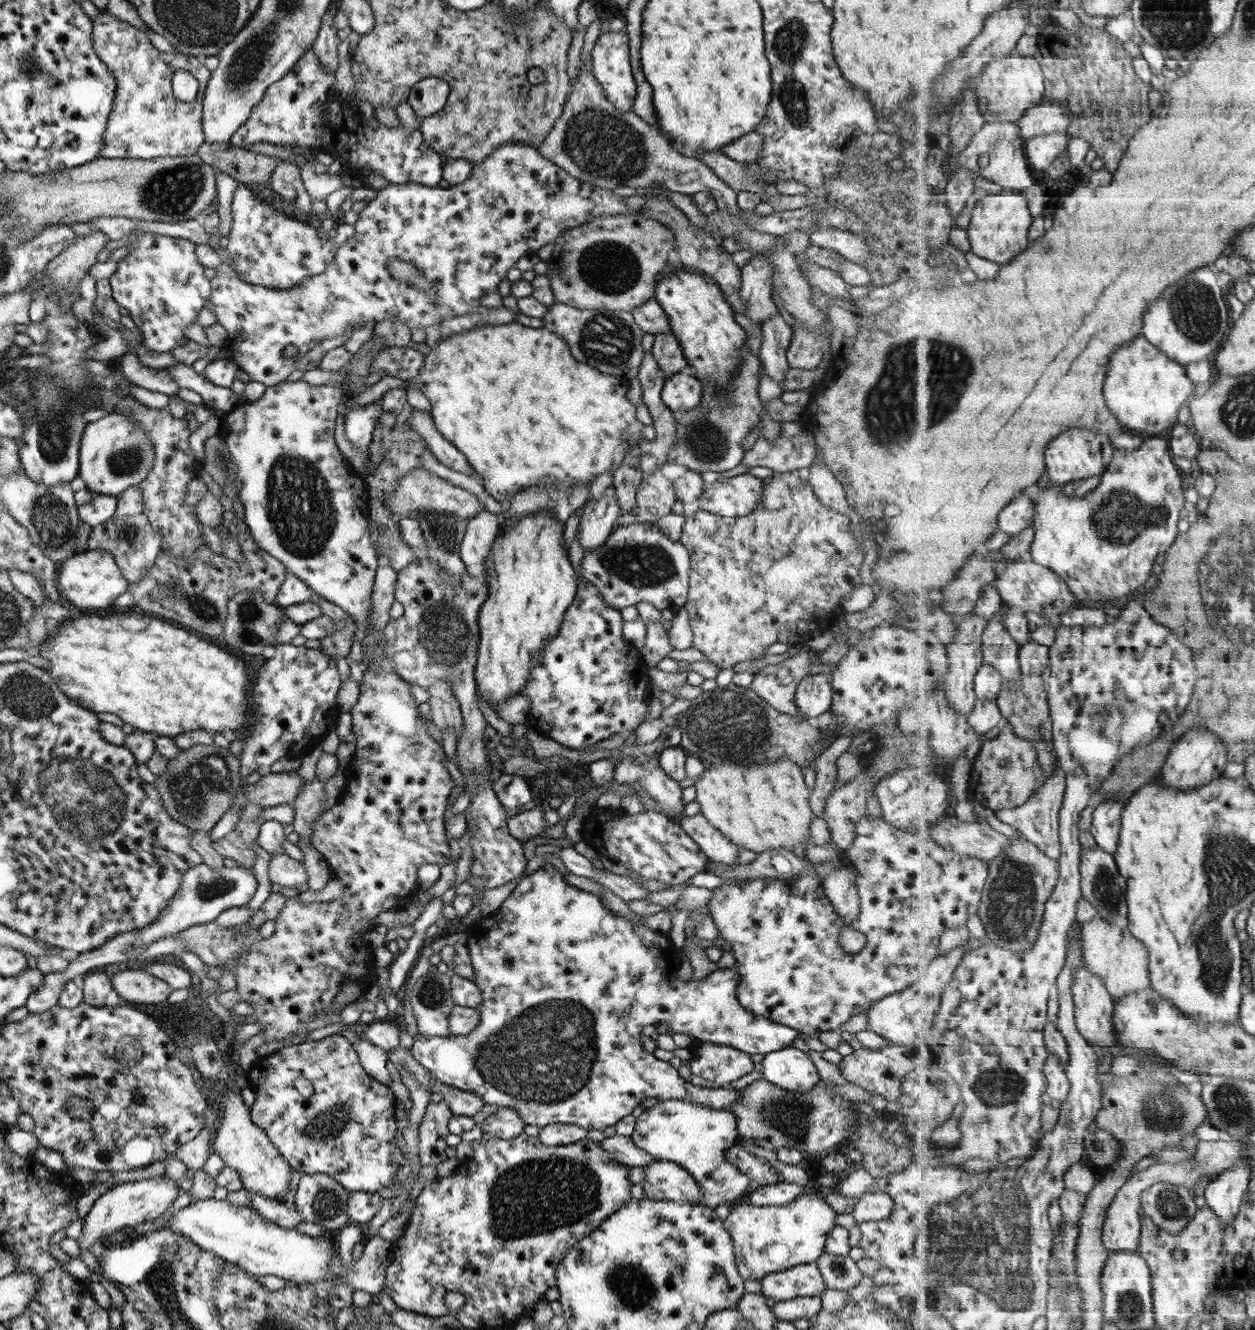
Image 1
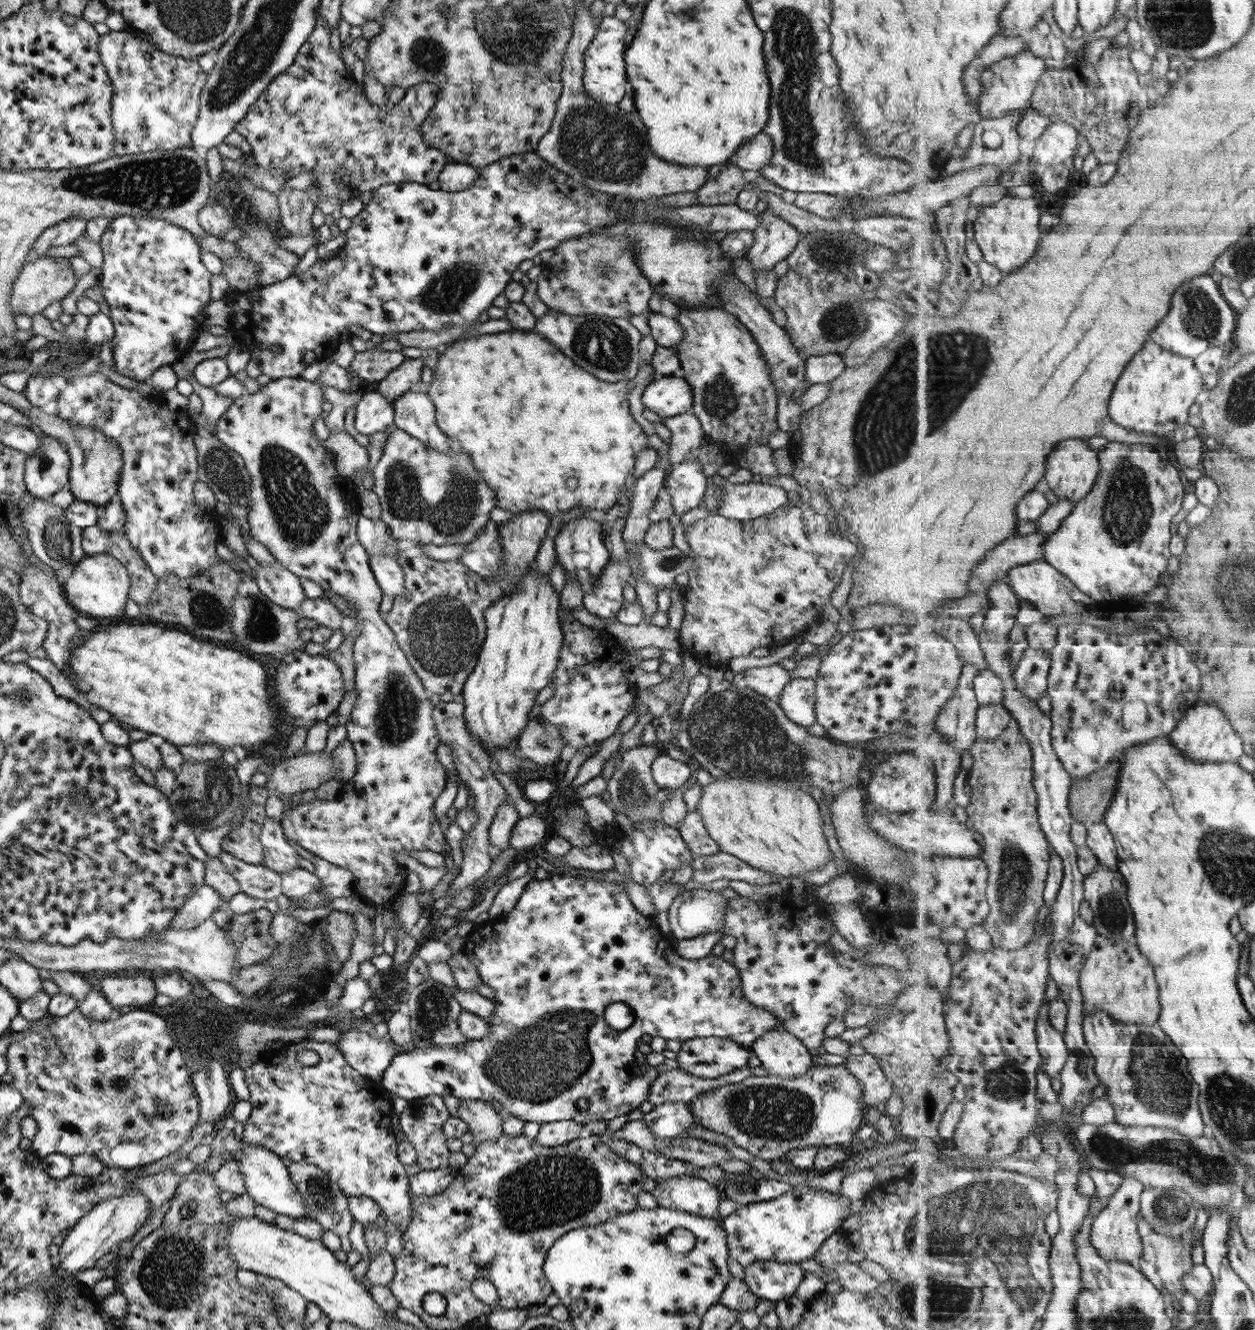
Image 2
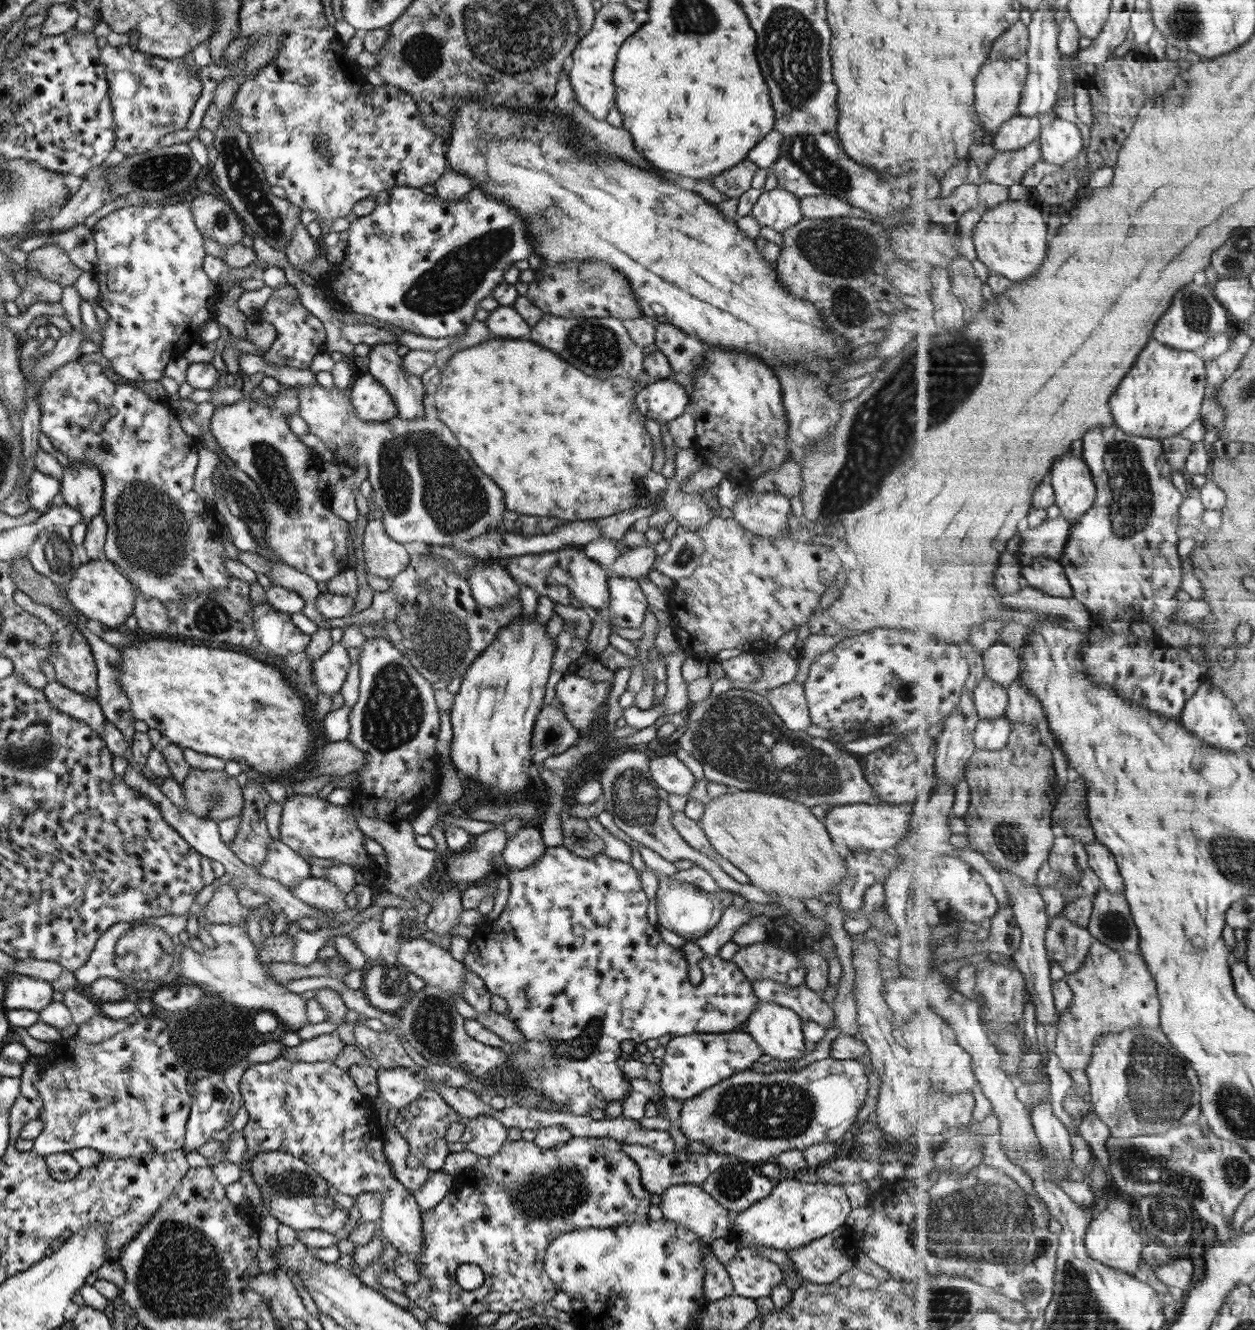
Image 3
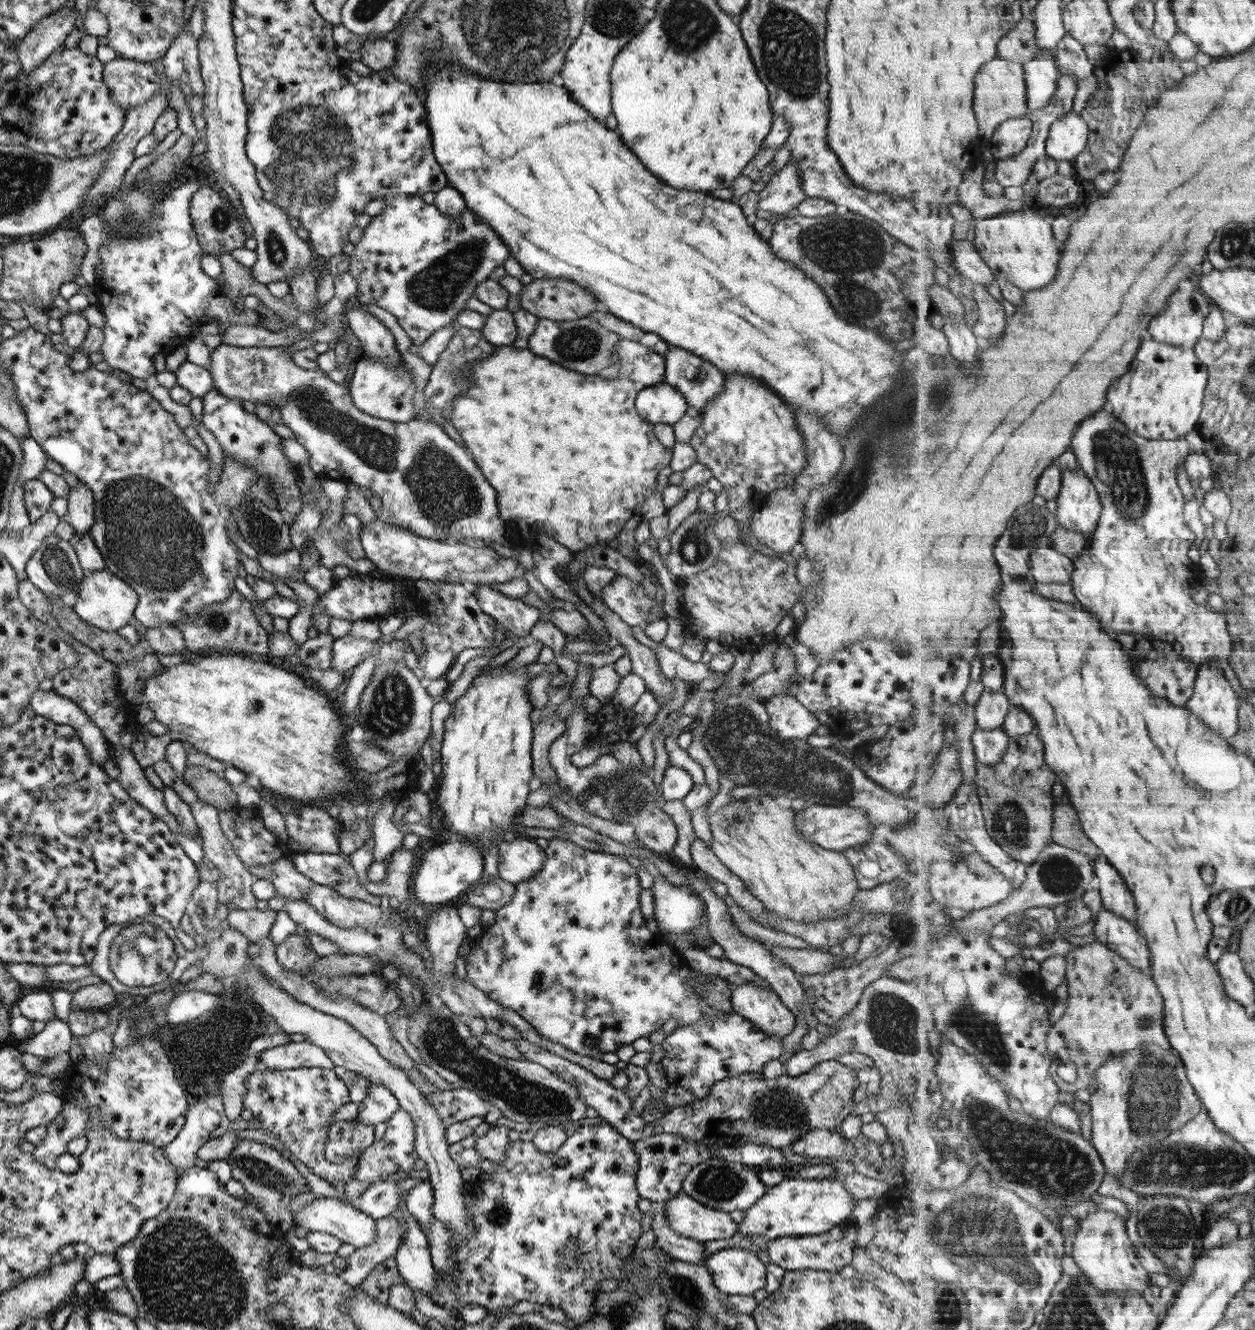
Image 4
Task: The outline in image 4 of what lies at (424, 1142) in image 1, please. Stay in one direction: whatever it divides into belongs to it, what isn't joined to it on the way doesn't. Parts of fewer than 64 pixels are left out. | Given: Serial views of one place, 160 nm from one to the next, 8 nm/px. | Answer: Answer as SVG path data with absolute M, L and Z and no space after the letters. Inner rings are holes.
M464 1088L432 1091L425 1095L425 1098L434 1106L444 1128L471 1116L484 1116L488 1108L485 1102ZM402 1108L397 1109L387 1120L383 1137L371 1143L363 1150L361 1157L357 1158L357 1168L353 1172L353 1180L371 1185L380 1176L397 1173L398 1171L409 1172L415 1160L418 1159L413 1149L414 1124L409 1114Z

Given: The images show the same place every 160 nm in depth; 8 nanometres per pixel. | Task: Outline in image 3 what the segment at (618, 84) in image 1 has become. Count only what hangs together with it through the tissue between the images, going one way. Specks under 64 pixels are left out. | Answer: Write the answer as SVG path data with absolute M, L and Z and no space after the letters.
M608 2L603 4L593 15L593 24L587 34L584 34L576 44L576 47L570 52L568 63L570 69L566 70L573 94L574 100L587 112L592 114L595 120L604 120L605 115L614 105L615 87L612 81L612 70L614 67L616 52L621 43L631 36L638 28L639 23L633 20L633 11L629 11L624 4L615 4Z

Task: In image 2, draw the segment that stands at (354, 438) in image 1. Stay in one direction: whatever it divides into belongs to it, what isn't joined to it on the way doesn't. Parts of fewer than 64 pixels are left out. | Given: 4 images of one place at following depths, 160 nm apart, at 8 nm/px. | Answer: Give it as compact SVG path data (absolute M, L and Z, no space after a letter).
M360 389L360 399L354 404L353 428L359 434L370 435L381 432L393 424L392 404L376 390Z

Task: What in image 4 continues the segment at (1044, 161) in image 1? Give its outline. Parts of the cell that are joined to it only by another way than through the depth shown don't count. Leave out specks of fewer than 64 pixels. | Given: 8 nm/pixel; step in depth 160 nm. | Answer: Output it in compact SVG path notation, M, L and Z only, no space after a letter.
M1071 110L1051 126L1046 154L1057 161L1075 160L1087 148L1090 135L1088 122Z

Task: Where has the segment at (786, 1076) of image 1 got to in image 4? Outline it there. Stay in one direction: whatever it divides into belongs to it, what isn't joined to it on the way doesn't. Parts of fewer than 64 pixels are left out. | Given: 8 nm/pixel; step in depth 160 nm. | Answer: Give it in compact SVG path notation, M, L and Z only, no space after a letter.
M747 981L735 985L730 994L730 1005L733 1011L769 1038L781 1039L795 1026L792 1013L765 983Z

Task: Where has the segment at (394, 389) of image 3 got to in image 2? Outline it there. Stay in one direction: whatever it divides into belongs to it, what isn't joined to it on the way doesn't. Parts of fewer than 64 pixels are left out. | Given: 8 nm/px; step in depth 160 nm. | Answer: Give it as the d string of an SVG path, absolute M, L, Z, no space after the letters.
M406 390L393 399L392 407L394 410L392 422L397 429L418 438L433 450L444 453L448 449L446 436L434 421L434 406L427 393Z

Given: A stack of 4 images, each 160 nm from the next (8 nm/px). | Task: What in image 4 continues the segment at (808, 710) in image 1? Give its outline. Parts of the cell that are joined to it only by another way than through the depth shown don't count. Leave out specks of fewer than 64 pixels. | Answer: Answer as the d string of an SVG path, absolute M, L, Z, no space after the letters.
M792 691L773 696L763 704L769 729L784 740L806 738L819 726L814 716L797 702Z

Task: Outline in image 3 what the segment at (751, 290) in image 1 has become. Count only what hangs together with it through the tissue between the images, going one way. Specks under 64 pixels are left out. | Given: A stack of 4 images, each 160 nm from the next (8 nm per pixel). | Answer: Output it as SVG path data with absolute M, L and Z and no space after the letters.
M779 187L762 191L751 210L751 218L759 228L768 227L783 234L787 228L801 220L797 198L794 194Z

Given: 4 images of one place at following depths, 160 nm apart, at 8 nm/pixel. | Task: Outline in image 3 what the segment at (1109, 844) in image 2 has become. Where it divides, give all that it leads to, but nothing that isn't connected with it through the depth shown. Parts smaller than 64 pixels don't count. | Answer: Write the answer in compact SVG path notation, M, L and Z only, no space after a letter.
M1098 840L1086 845L1090 868L1100 879L1101 885L1113 894L1124 894L1125 879L1115 855Z

